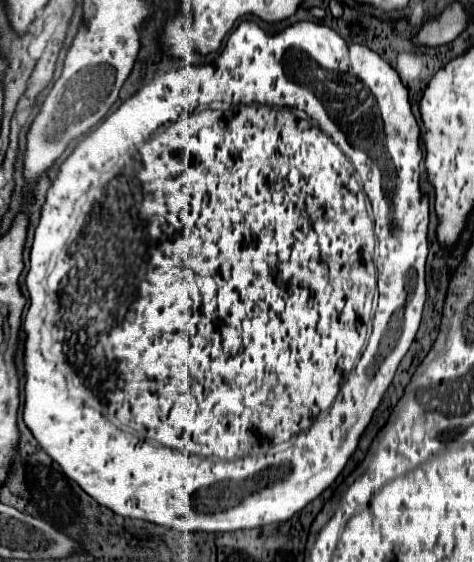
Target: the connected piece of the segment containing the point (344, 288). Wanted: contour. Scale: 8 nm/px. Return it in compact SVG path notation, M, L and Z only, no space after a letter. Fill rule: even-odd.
M241 22L237 26L237 30L229 36L229 42L227 42L225 50L221 52L221 56L213 64L197 66L197 68L183 66L175 72L161 74L159 78L145 84L135 96L125 100L111 116L107 116L99 126L95 126L77 144L73 154L61 164L61 170L59 170L53 186L47 192L47 202L43 206L41 220L39 220L39 226L35 230L35 242L32 244L30 269L29 274L27 274L30 307L27 318L25 318L25 324L23 324L27 337L27 342L25 342L25 376L27 376L27 382L25 382L23 420L29 426L29 430L33 432L33 436L37 438L37 442L41 444L41 448L47 450L49 456L55 462L59 462L63 472L71 480L75 480L101 506L107 506L115 514L121 514L121 516L127 516L127 518L147 520L147 522L167 526L167 528L175 528L175 530L181 530L181 532L183 530L187 530L187 532L201 530L201 532L208 533L235 532L235 530L241 530L241 528L257 528L257 526L267 526L267 524L273 524L273 522L285 522L295 512L303 510L311 500L315 500L325 488L329 488L333 484L333 480L341 474L341 470L345 468L345 464L353 456L363 430L371 422L373 412L377 410L385 390L389 388L389 384L395 376L395 370L397 370L401 358L407 354L421 323L423 308L427 299L425 266L427 252L429 252L429 248L427 248L429 202L421 194L421 188L419 188L419 174L421 174L421 162L423 162L423 148L419 144L419 136L421 136L419 124L417 124L417 120L411 112L409 94L407 94L407 88L401 84L399 74L379 54L375 54L367 46L349 42L349 40L341 38L337 32L333 32L331 28L327 28L323 24L313 24L313 22L297 22L289 28L285 28L285 34L279 32L275 36L265 34L255 22ZM213 102L223 102L227 108L215 110L215 108L211 108ZM295 112L305 112L305 116L299 118ZM371 304L373 304L372 316L369 322ZM276 444L280 445L279 452L278 449L270 449L271 447L269 447Z

